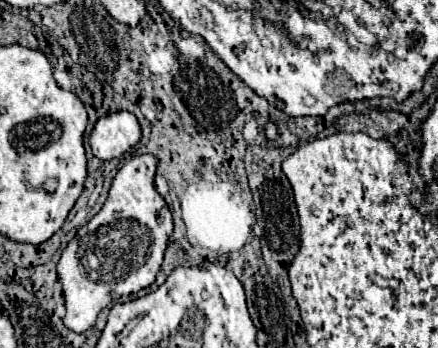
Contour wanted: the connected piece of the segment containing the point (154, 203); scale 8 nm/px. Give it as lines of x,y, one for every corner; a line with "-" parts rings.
142,154
130,158
114,176
108,198
100,212
76,232
58,262
66,314
64,326
86,332
96,324
102,308
120,296
130,296
148,288
160,270
168,236
172,234
172,214
154,186
156,158

